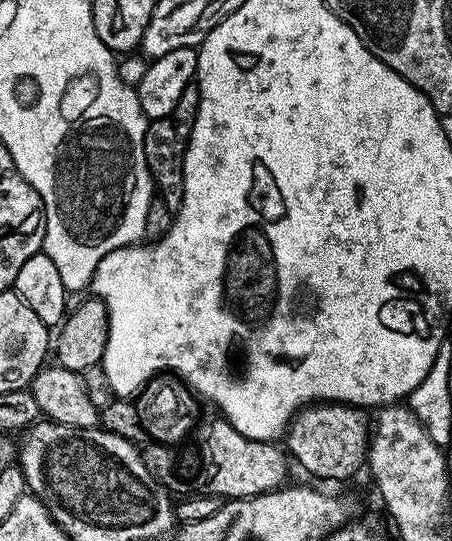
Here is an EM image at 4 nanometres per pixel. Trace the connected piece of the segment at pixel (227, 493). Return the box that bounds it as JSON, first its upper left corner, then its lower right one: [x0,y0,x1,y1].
[193,418,287,501]

